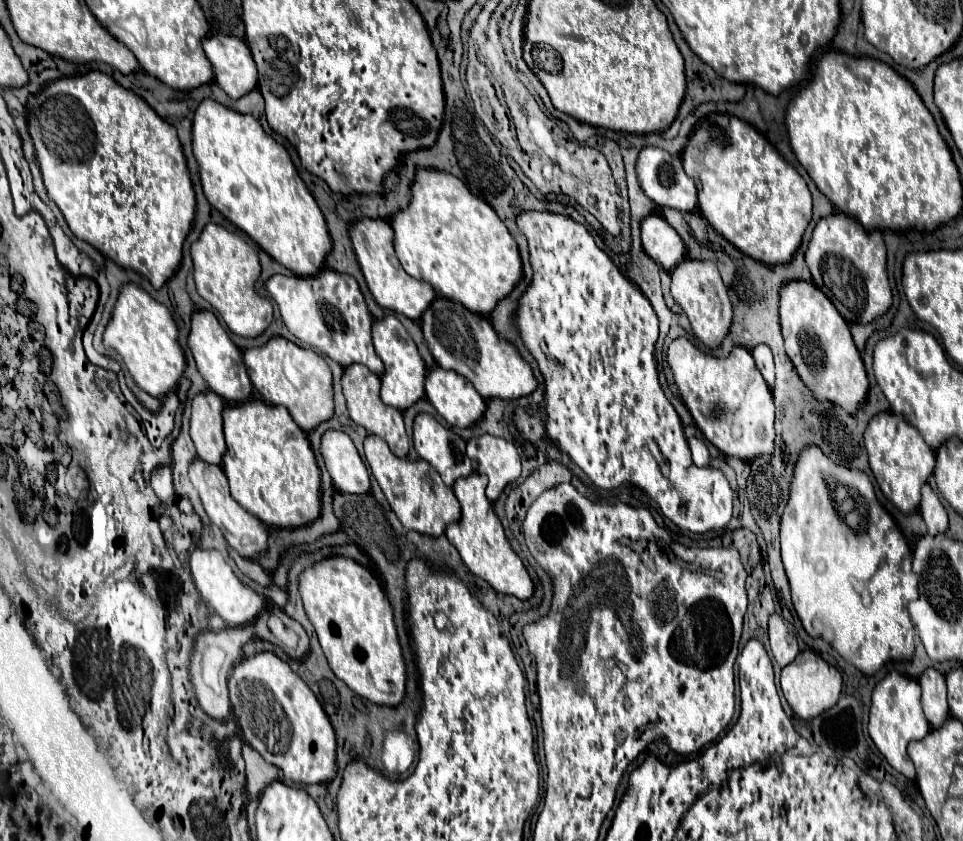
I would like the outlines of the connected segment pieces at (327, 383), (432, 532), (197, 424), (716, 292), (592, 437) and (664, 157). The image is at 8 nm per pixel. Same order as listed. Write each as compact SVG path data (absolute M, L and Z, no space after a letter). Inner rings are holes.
M272 337L266 345L246 349L244 363L254 389L272 405L282 405L290 411L294 421L304 429L312 431L322 421L334 415L334 391L332 391L332 371L324 357L312 349L294 345L284 337Z
M368 435L364 441L364 457L370 465L372 475L376 477L378 485L382 487L392 511L396 513L396 517L400 519L400 523L406 529L430 535L430 537L440 537L444 535L444 529L448 523L456 523L460 521L462 513L460 513L460 505L456 495L452 493L450 487L446 487L438 475L438 471L418 459L418 461L408 461L408 459L400 459L396 457L386 441L382 441L376 435Z
M212 391L196 395L192 403L190 435L198 457L212 465L220 465L226 451L222 433L222 409L224 401Z
M684 259L674 271L670 271L670 275L672 275L672 297L688 315L694 335L710 349L720 347L732 325L732 303L726 285L722 283L722 277L718 273L718 267L712 261Z
M524 211L518 217L518 227L526 235L534 279L526 291L530 311L526 299L520 299L516 321L524 345L534 355L542 375L546 377L546 429L552 443L560 451L568 453L570 459L592 479L596 487L614 489L622 483L632 483L644 489L660 505L664 515L680 529L688 529L692 533L724 529L732 519L734 493L720 469L696 467L690 459L690 449L682 431L680 417L658 383L658 369L654 359L658 317L650 301L618 271L610 257L598 249L586 227L574 219L546 211ZM538 335L550 347L550 355L542 351ZM646 437L656 439L656 443L664 447L662 461L666 467L662 467L652 457L646 447Z
M644 147L638 155L636 173L644 193L660 207L672 207L678 211L694 211L698 197L696 197L696 183L692 177L686 175L682 167L680 155L670 155L660 147Z

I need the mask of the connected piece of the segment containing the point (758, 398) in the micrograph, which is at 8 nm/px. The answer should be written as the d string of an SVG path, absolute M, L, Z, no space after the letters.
M678 337L668 347L668 363L682 401L692 413L704 437L724 455L742 461L770 455L774 451L774 403L772 393L748 349L734 347L728 357L712 357L694 347L686 337Z

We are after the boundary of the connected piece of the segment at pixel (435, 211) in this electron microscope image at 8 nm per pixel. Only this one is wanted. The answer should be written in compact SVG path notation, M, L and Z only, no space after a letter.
M418 169L412 183L412 201L406 209L398 211L390 225L394 229L394 247L404 271L416 279L424 279L434 285L434 289L452 301L462 303L472 313L490 315L500 299L504 299L522 277L522 261L518 245L510 231L504 227L500 217L492 211L488 203L468 193L460 185L460 179L444 171Z

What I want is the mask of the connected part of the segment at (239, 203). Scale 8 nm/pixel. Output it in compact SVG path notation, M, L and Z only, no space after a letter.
M204 99L194 113L194 157L200 165L200 179L204 195L212 207L216 207L238 229L250 235L270 257L282 263L286 269L300 277L320 273L326 255L332 251L332 239L324 221L324 215L310 195L308 187L300 179L284 145L276 143L252 115L240 115L212 99Z

